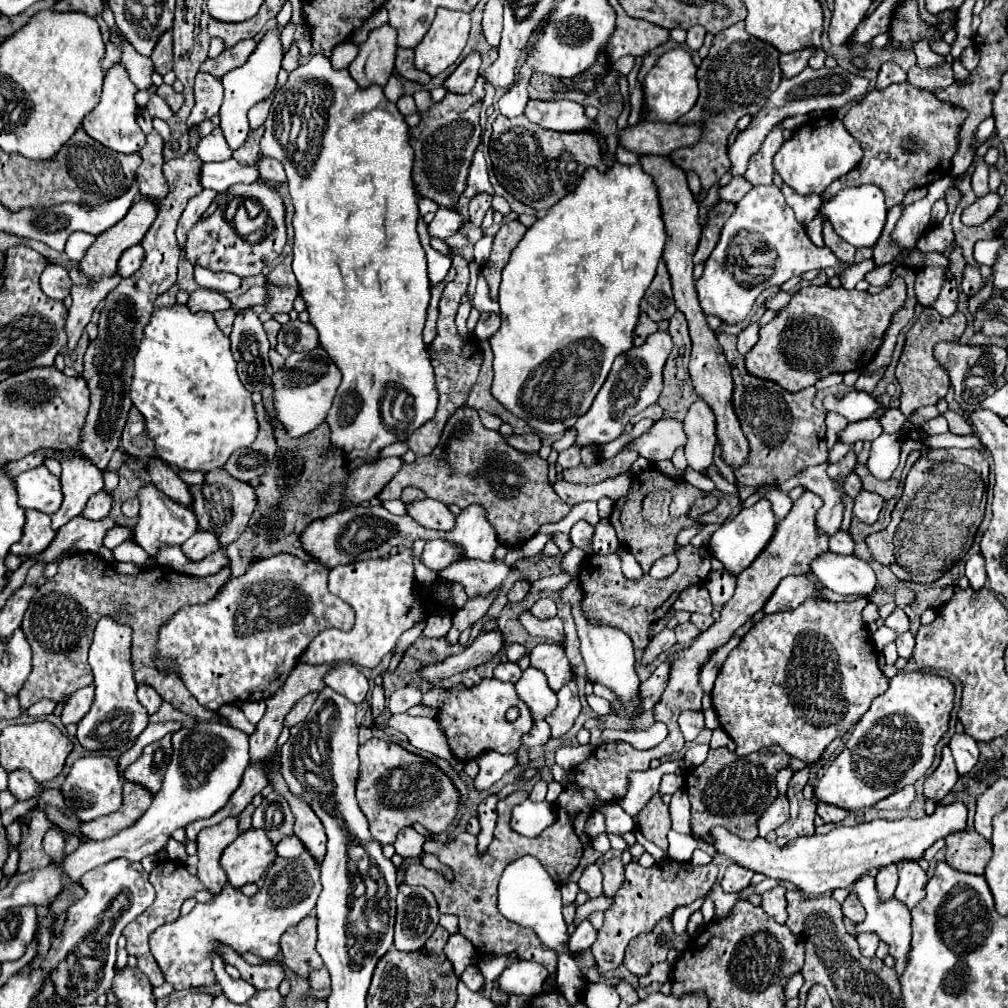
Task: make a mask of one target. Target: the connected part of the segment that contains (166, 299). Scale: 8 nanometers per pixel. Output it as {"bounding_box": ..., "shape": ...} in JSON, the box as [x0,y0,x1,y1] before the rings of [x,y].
{"bounding_box":[155,283,178,308],"shape":[[[175,283],[171,289],[157,298],[155,301],[155,307],[162,308],[174,305],[176,303],[176,290],[178,290],[177,283]]]}

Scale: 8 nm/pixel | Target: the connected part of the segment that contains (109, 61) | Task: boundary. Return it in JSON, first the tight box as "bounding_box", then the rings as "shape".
{"bounding_box":[103,42,121,70],"shape":[[[107,42],[107,52],[105,52],[105,58],[103,58],[103,68],[109,70],[113,64],[117,64],[121,60],[121,50],[117,48],[117,44],[113,42]]]}

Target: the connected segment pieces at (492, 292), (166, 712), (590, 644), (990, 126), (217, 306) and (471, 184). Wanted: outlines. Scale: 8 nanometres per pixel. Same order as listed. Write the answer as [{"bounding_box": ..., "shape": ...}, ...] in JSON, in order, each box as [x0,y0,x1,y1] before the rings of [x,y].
[{"bounding_box":[481,220,527,302],"shape":[[[511,220],[507,224],[503,224],[499,228],[499,232],[495,234],[491,256],[489,256],[489,260],[485,262],[485,266],[481,270],[487,284],[489,284],[489,296],[495,302],[499,300],[497,290],[499,290],[499,282],[501,282],[501,270],[509,262],[509,256],[511,256],[513,248],[519,244],[519,240],[523,238],[525,232],[527,232],[527,228],[519,220]]]},{"bounding_box":[149,702,197,728],"shape":[[[165,702],[161,704],[159,712],[149,716],[149,722],[181,722],[185,728],[189,724],[197,724],[197,720],[193,720],[193,716],[185,716],[183,712],[177,712],[173,706],[169,706]]]},{"bounding_box":[571,606,643,716],"shape":[[[573,606],[571,612],[573,612],[575,624],[577,624],[577,634],[581,640],[581,654],[583,654],[583,662],[587,666],[589,680],[593,684],[601,684],[601,686],[609,688],[627,714],[641,716],[643,714],[643,710],[641,710],[643,698],[639,694],[641,680],[639,680],[639,674],[635,670],[635,650],[633,650],[633,642],[629,640],[629,636],[625,636],[617,628],[593,626],[581,614],[581,606]]]},{"bounding_box":[975,118,995,144],"shape":[[[987,118],[987,120],[983,120],[983,122],[979,124],[979,128],[977,128],[975,142],[977,142],[977,144],[985,142],[985,140],[991,136],[991,132],[993,132],[993,130],[995,130],[995,120],[993,120],[993,118]]]},{"bounding_box":[187,288,231,312],"shape":[[[197,288],[195,292],[189,294],[189,302],[187,308],[191,312],[217,312],[217,310],[227,310],[231,308],[231,302],[227,296],[223,296],[221,292],[215,290],[205,290],[205,288]]]},{"bounding_box":[465,152,495,198],"shape":[[[475,152],[473,156],[473,164],[471,164],[471,170],[469,170],[469,178],[467,178],[467,190],[465,190],[465,198],[473,198],[477,196],[477,192],[489,192],[491,196],[495,194],[493,192],[493,186],[487,178],[487,168],[485,168],[485,158],[483,158],[483,152]]]}]

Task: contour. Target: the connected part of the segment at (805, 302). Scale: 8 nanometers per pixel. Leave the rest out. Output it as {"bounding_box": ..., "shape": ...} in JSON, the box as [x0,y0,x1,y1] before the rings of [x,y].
{"bounding_box":[745,276,907,392],"shape":[[[899,276],[875,296],[859,290],[831,288],[827,284],[801,288],[793,294],[791,302],[759,330],[757,344],[745,356],[745,366],[749,374],[773,380],[789,392],[813,386],[817,378],[833,372],[861,370],[873,360],[891,324],[891,316],[903,308],[905,298],[907,286]]]}

